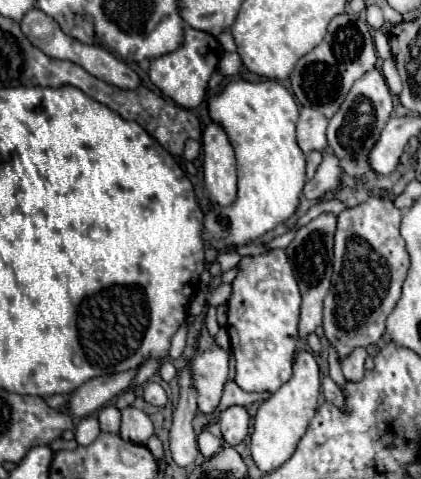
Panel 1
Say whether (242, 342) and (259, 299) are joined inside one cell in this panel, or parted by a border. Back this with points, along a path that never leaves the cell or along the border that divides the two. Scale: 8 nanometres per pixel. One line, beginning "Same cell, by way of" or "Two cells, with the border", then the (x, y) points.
Same cell, by way of (245, 336), (261, 332)

